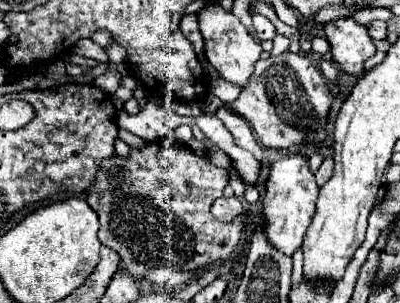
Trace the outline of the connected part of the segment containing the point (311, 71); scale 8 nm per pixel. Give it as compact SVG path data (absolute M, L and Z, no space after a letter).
M284 52L268 60L258 60L252 82L226 106L252 126L264 148L286 150L294 144L322 144L326 140L332 94L324 76L306 56Z

